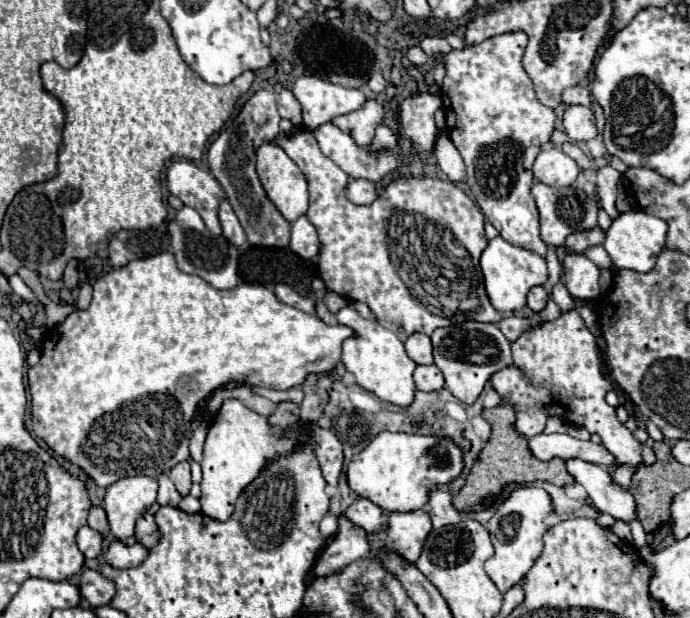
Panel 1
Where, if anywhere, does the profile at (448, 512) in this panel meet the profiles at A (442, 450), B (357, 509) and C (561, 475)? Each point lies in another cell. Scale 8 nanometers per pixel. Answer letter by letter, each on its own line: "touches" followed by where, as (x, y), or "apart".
A: touches (428, 496)
B: apart
C: touches (456, 508)

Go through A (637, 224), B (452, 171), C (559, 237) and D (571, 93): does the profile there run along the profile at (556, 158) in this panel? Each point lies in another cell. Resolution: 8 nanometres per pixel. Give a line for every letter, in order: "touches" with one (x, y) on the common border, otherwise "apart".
A: apart
B: apart
C: touches (552, 185)
D: apart

